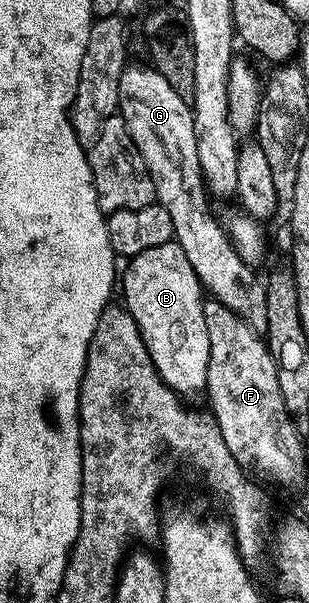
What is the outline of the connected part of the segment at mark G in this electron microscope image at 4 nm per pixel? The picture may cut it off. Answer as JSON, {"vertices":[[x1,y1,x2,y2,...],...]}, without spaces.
{"vertices":[[141,62,130,63,122,70,119,78,119,114,147,166,147,170,153,179,156,203,161,204,167,214,171,214,173,223,173,239,179,246,183,246,183,254,187,254,187,262,195,270,195,274,201,279,202,289,207,290,212,299,217,300,231,314,239,314,259,334,267,330,267,290,266,281,257,277,254,265,243,262,235,250,235,246,229,241,229,233,217,222,209,210,210,195,205,187,205,179,201,177,201,167,199,166,199,150,197,149,197,139,195,138,195,126,193,125,193,110,190,101,179,98,175,94,175,89,171,87,171,82,163,78,156,68,146,66]]}

